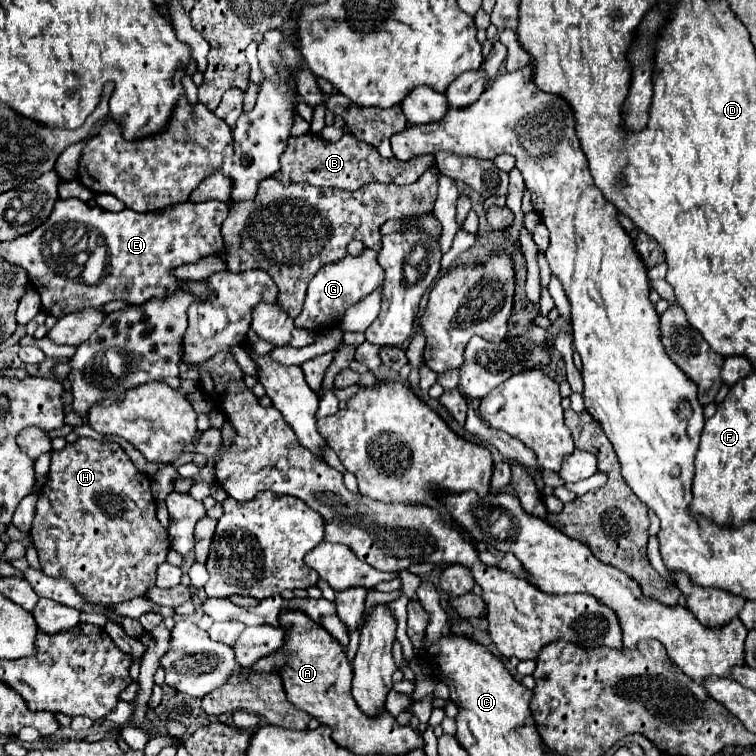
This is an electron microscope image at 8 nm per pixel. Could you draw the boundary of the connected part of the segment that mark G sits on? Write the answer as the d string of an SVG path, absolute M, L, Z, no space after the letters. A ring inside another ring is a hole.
M368 248L358 258L346 256L344 260L340 260L336 264L328 264L328 266L320 268L320 272L312 278L312 282L308 286L308 294L306 294L302 312L294 318L296 328L306 328L306 330L318 332L328 326L340 324L340 320L344 318L344 312L352 304L360 302L364 296L374 292L382 284L382 280L384 280L384 272L376 262L376 254L368 252Z

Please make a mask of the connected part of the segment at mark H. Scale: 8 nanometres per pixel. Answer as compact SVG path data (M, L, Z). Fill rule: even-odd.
M78 438L74 444L66 444L64 450L52 452L52 464L50 464L50 472L48 472L48 482L42 488L42 492L38 496L38 502L36 502L36 514L34 514L30 538L32 538L32 544L38 550L42 572L48 574L48 576L54 576L54 578L68 578L74 584L74 588L92 604L116 604L116 602L124 602L124 600L132 600L136 596L142 596L148 588L154 586L156 568L162 562L166 562L166 550L170 548L168 534L162 528L162 524L158 522L158 518L156 518L156 500L152 498L148 476L144 476L144 474L140 474L136 470L132 460L126 456L126 452L118 444L100 442L100 440L94 440L94 438Z

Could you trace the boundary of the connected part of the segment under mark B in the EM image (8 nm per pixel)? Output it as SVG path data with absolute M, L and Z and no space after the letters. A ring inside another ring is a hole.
M308 132L298 138L290 138L286 144L286 150L282 154L282 164L278 174L274 174L280 182L302 182L312 186L328 186L328 188L340 188L340 190L358 190L364 184L370 182L392 182L392 184L412 184L416 182L432 164L432 154L414 156L412 160L396 160L396 158L382 158L376 148L370 144L364 144L356 140L352 134L342 136L338 142L324 142L318 134Z

